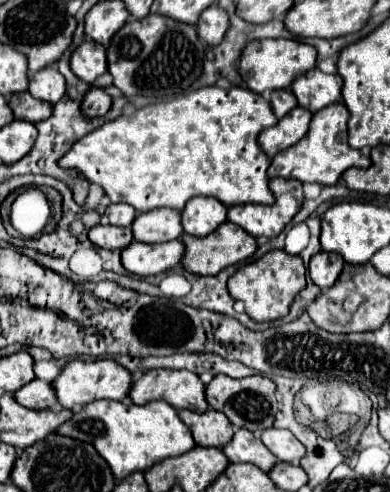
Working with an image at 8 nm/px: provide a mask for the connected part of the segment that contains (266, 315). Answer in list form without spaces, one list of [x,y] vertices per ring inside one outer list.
[[[272,250],[260,260],[242,266],[230,280],[228,290],[234,300],[242,300],[246,314],[254,322],[272,322],[288,314],[294,296],[306,288],[306,268],[300,256],[290,256],[284,250]]]

